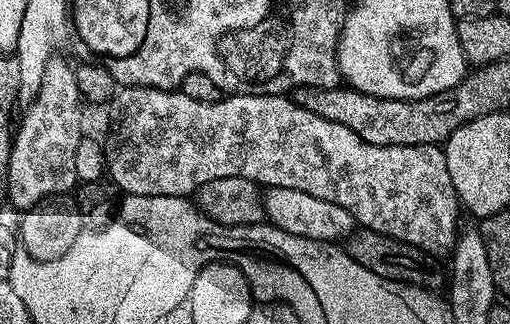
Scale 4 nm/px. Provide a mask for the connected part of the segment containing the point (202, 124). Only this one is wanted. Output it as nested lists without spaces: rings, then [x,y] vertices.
[[[125,87],[116,90],[114,99],[109,104],[111,110],[111,132],[105,138],[105,171],[110,182],[127,195],[182,195],[191,197],[209,181],[217,181],[221,177],[245,177],[258,183],[260,188],[284,187],[285,189],[301,189],[301,193],[313,193],[313,197],[321,197],[321,201],[333,201],[333,205],[341,205],[348,211],[360,228],[376,231],[382,235],[393,237],[397,241],[405,241],[417,249],[426,251],[436,257],[450,256],[455,250],[455,240],[459,238],[461,224],[459,211],[461,204],[453,189],[453,181],[449,177],[447,152],[439,145],[369,145],[369,141],[361,141],[353,129],[345,129],[345,125],[337,125],[337,121],[325,121],[325,117],[317,117],[309,109],[299,107],[287,95],[227,95],[215,103],[193,101],[193,97],[185,97],[181,89],[162,91],[156,87]]]

